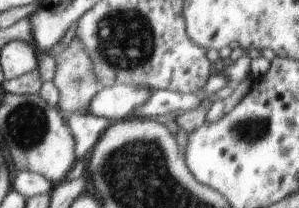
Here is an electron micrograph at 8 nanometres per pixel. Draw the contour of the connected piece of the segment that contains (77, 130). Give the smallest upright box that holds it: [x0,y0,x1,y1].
[66,113,106,157]

